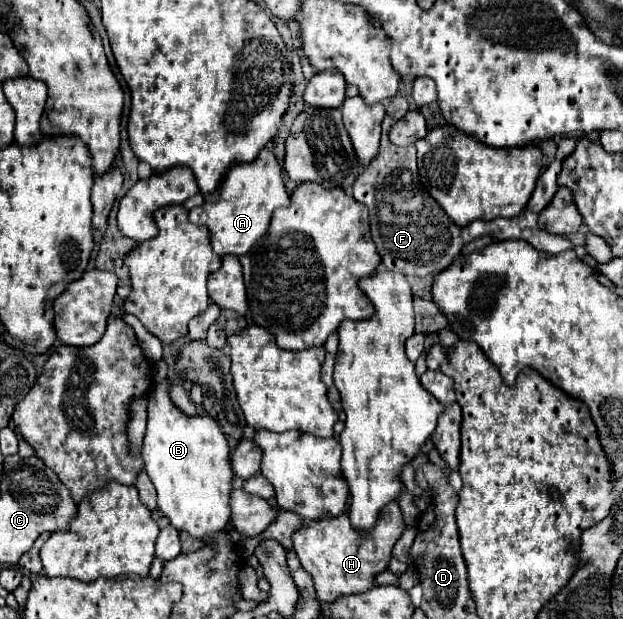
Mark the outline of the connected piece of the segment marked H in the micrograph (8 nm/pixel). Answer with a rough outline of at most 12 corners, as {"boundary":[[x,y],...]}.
{"boundary":[[399,505],[389,533],[363,539],[349,515],[293,535],[315,599],[375,587],[403,533]]}

